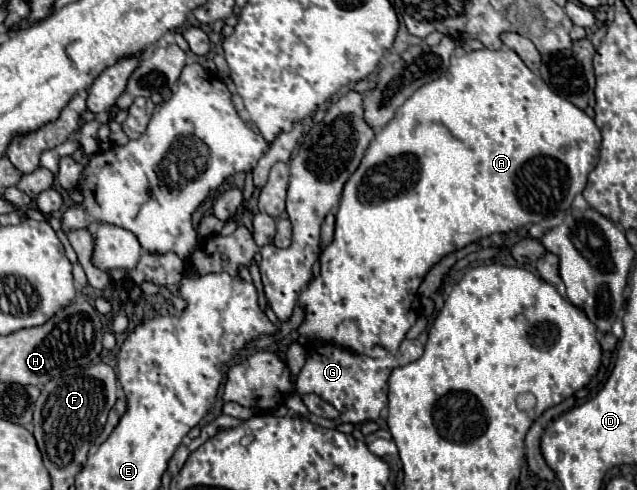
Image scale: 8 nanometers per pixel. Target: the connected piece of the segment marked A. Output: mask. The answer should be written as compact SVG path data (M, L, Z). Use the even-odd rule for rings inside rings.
M474 50L464 56L452 56L450 68L444 78L436 78L422 88L418 88L412 98L398 108L394 120L382 128L382 132L374 138L370 148L366 150L358 170L350 176L350 180L344 186L340 208L336 212L336 234L334 242L322 252L320 256L320 276L314 278L308 288L300 294L300 304L306 310L306 322L298 328L300 334L300 344L306 340L322 340L322 342L332 342L342 348L348 348L358 354L372 354L374 344L388 348L390 352L400 348L400 342L404 340L406 332L410 326L416 322L418 312L420 312L420 300L418 300L418 286L424 280L426 272L446 254L464 248L470 242L476 242L478 238L490 236L494 232L512 232L516 228L522 228L526 224L538 224L556 212L566 212L574 200L576 194L580 194L586 186L588 172L596 166L598 156L600 156L600 130L594 124L594 120L582 112L578 106L568 102L566 98L554 94L548 84L534 74L522 60L520 56L510 50ZM462 130L462 140L456 138L456 132Z

